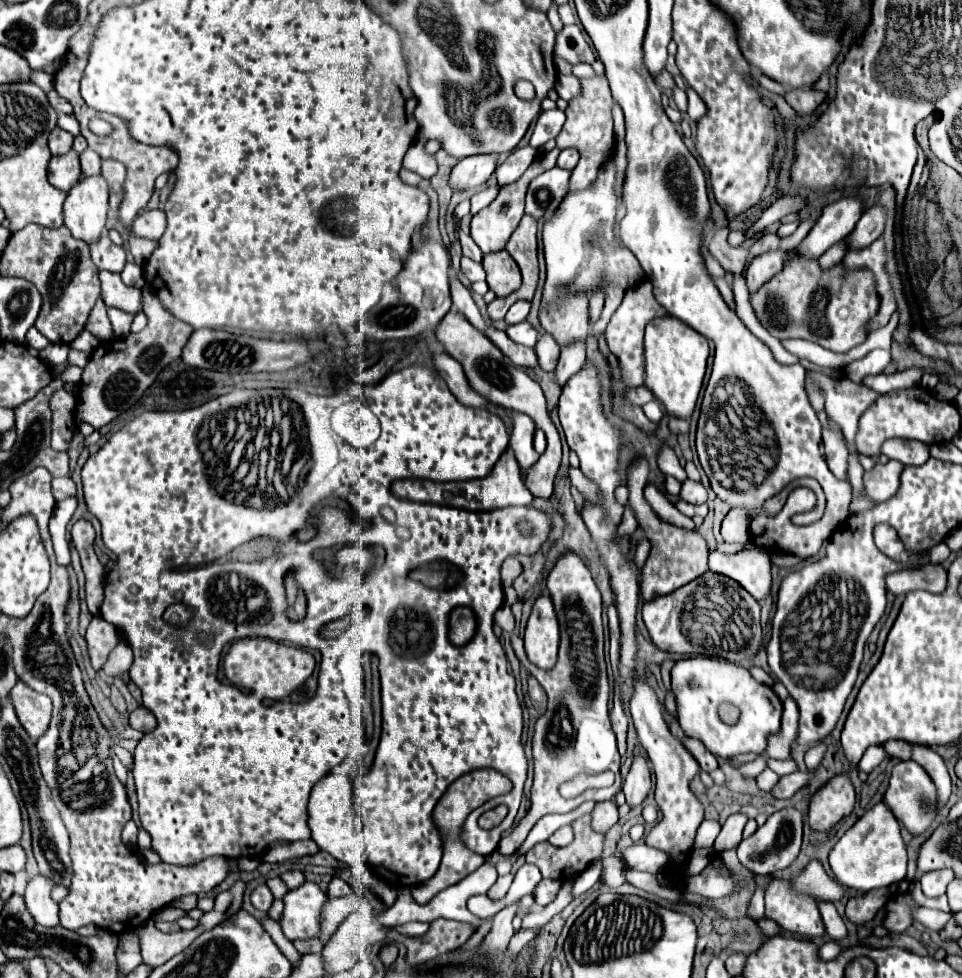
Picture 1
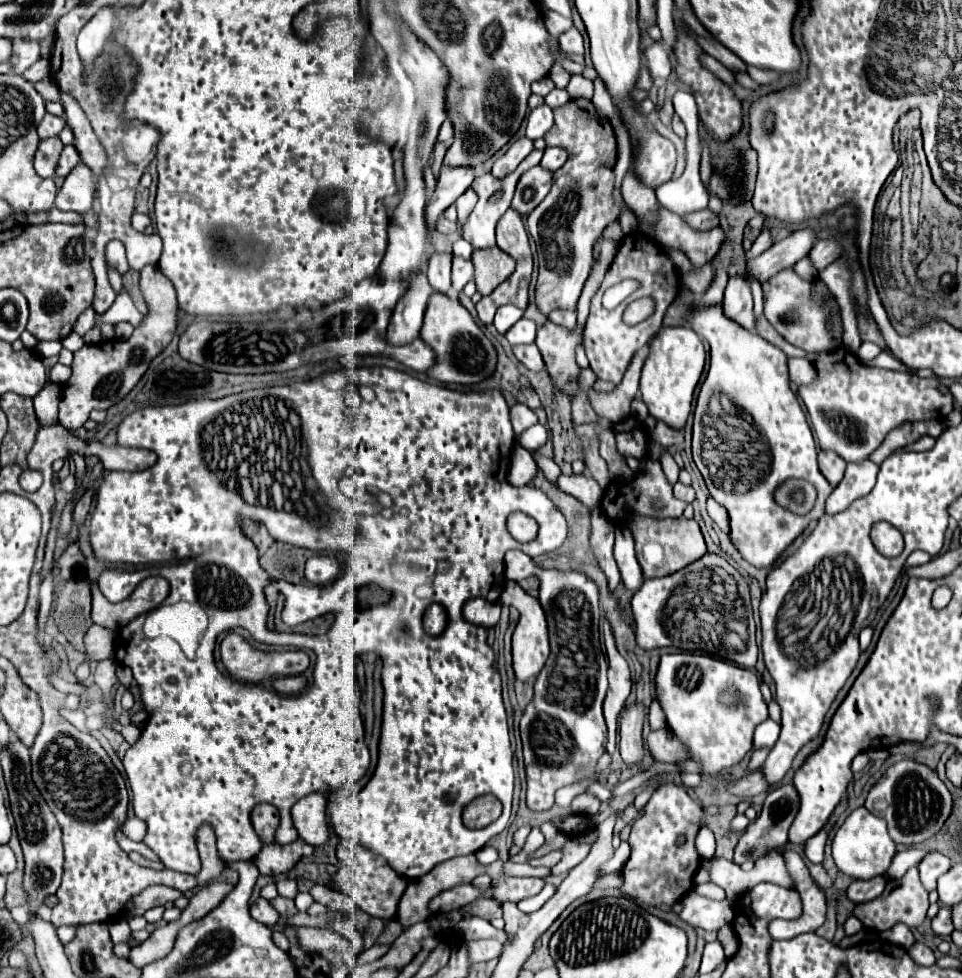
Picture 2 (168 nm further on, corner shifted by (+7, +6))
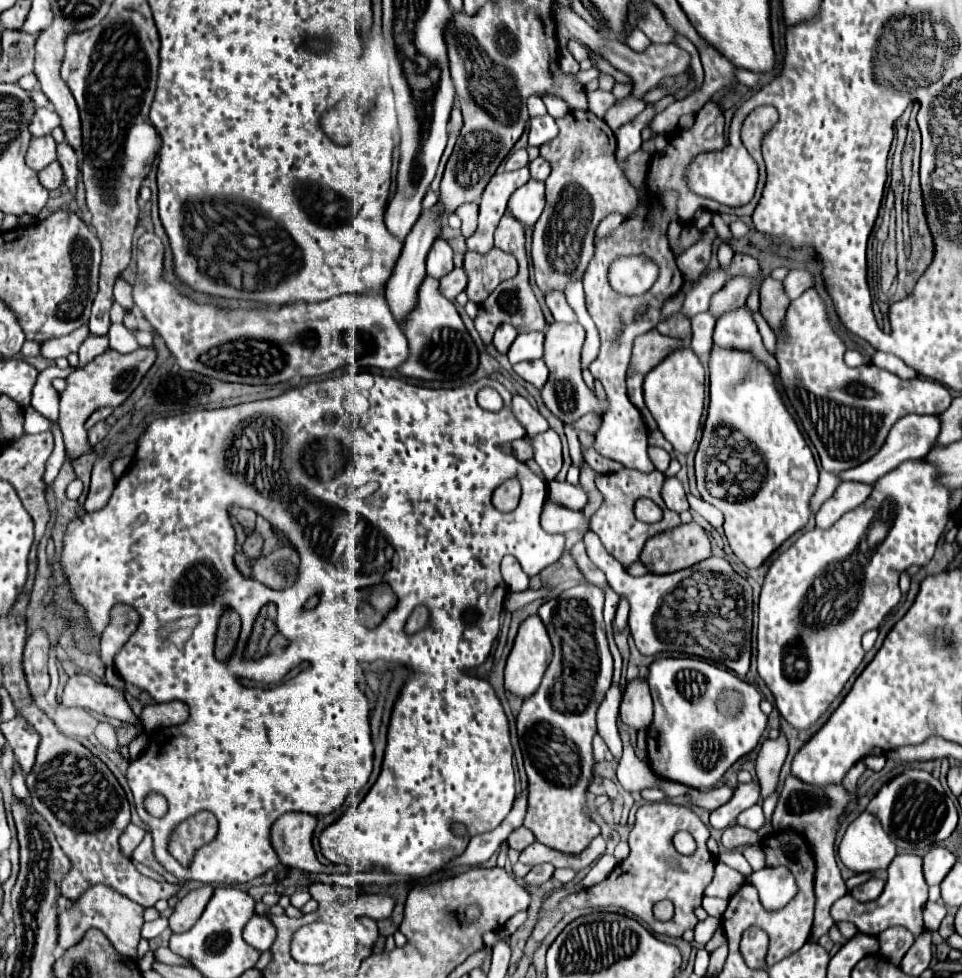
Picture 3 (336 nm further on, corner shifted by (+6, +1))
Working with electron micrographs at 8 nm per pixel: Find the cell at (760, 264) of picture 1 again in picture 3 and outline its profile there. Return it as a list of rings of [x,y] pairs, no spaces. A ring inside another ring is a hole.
[[[740,307],[738,311],[730,311],[716,321],[714,327],[714,345],[722,349],[738,349],[752,353],[760,363],[764,363],[770,371],[778,374],[778,363],[774,355],[770,355],[762,343],[758,327],[752,319],[752,311],[748,307]]]

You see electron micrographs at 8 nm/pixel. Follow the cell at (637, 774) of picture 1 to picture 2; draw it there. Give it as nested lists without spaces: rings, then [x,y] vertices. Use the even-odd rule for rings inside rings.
[[[639,704],[621,712],[619,750],[621,750],[621,758],[627,766],[639,764],[645,756],[641,728],[643,728],[643,708]]]

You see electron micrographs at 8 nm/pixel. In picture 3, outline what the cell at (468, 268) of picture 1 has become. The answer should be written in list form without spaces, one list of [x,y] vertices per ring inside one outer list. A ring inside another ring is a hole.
[[[458,267],[458,269],[450,271],[450,273],[440,281],[440,293],[442,293],[446,299],[454,301],[454,299],[456,299],[456,295],[458,295],[460,291],[464,291],[464,289],[466,289],[466,283],[468,283],[466,273]]]

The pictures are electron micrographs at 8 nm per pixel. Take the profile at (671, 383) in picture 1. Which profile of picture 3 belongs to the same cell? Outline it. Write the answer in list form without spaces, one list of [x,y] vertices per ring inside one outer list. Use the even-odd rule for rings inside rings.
[[[690,347],[672,351],[658,367],[654,367],[644,379],[644,401],[658,429],[672,443],[674,451],[688,455],[698,439],[704,413],[704,367]]]

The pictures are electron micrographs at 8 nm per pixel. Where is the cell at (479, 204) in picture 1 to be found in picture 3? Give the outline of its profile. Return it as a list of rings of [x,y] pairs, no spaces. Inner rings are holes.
[[[466,203],[456,213],[462,219],[462,235],[470,237],[476,231],[476,217],[478,217],[478,203]]]

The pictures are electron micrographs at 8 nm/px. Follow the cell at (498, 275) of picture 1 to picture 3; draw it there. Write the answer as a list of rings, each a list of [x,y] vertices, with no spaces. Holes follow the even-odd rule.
[[[492,247],[484,255],[466,251],[464,271],[468,275],[468,299],[480,305],[502,281],[516,277],[518,263],[510,253]]]

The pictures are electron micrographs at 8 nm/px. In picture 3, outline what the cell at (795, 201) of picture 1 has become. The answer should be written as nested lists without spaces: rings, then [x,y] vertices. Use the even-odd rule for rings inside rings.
[[[702,313],[692,317],[692,341],[690,347],[698,355],[700,363],[706,367],[708,357],[712,351],[712,331],[714,331],[716,319],[710,313]]]

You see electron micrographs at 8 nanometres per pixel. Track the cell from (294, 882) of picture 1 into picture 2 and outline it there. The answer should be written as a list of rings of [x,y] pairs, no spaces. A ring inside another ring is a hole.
[[[279,878],[277,890],[285,898],[295,898],[297,896],[297,880],[295,878]]]

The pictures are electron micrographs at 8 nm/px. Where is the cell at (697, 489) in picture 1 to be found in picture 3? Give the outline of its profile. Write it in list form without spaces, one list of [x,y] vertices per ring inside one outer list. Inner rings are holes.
[[[670,477],[670,479],[664,481],[662,499],[664,499],[666,507],[672,509],[672,511],[676,511],[676,513],[682,513],[682,511],[688,509],[688,501],[686,501],[684,487],[682,487],[682,483],[676,477]]]

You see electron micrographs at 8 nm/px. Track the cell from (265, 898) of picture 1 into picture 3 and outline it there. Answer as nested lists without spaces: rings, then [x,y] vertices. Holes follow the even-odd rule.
[[[254,915],[250,921],[248,921],[248,925],[244,927],[244,941],[250,945],[250,947],[254,947],[256,951],[260,951],[260,953],[264,953],[264,951],[268,951],[270,947],[272,947],[272,943],[274,943],[274,925],[266,919],[266,917],[262,917],[262,915]]]

